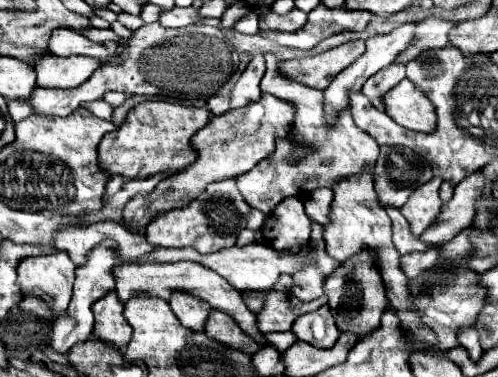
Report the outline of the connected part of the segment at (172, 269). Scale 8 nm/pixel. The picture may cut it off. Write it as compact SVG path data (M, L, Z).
M145 262L145 264L119 264L113 268L115 278L115 294L121 302L127 302L135 292L145 292L151 296L159 296L163 300L169 300L173 292L187 292L191 296L197 296L199 300L205 300L211 308L221 310L229 314L247 336L251 336L257 342L263 342L263 334L255 328L255 314L247 310L241 292L237 292L223 276L213 272L211 268L205 268L197 262L175 262L175 264L159 264L159 262Z

